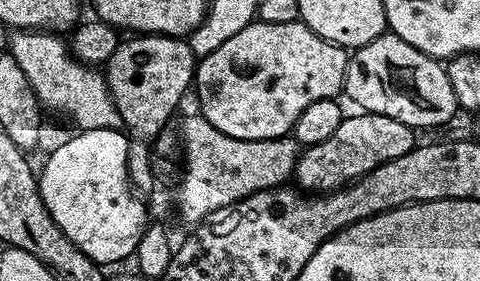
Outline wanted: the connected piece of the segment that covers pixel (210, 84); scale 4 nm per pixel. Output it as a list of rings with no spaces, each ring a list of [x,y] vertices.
[[[254,21],[196,62],[193,95],[199,98],[198,114],[209,121],[213,129],[234,139],[282,139],[294,132],[297,117],[301,117],[313,101],[334,99],[343,91],[348,58],[348,48],[323,39],[301,21],[289,25]]]

